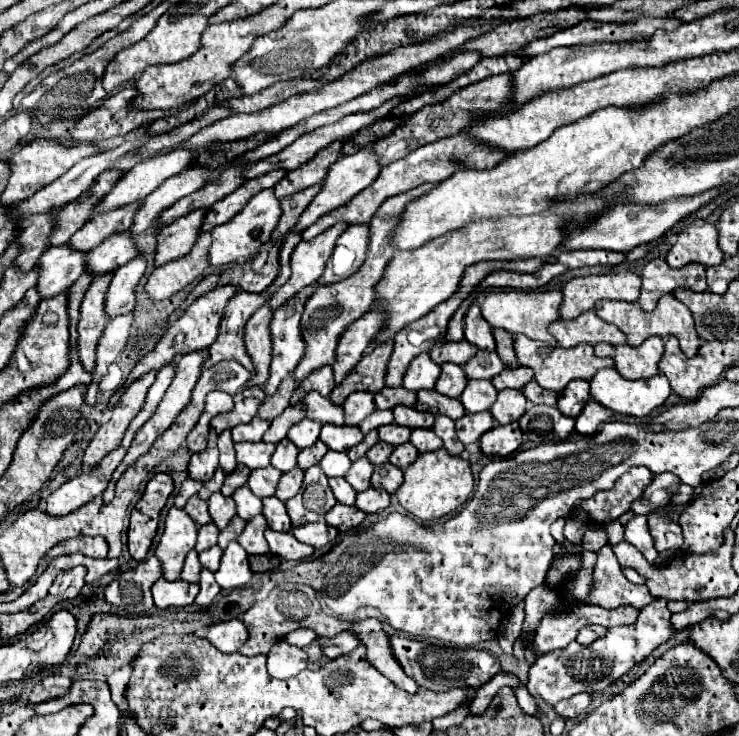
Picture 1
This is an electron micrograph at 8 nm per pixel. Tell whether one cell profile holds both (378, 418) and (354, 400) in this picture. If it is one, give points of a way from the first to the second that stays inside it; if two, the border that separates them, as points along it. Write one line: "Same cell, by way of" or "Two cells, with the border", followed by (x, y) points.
Two cells, with the border (358, 426), (365, 418), (367, 418), (367, 416), (370, 416), (376, 409)

